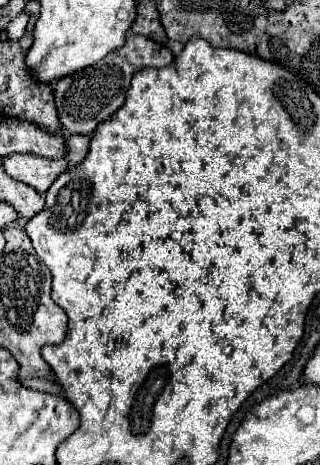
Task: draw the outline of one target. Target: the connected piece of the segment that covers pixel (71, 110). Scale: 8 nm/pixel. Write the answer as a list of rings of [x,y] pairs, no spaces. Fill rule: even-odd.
[[[130,34],[122,50],[114,50],[104,60],[100,60],[96,66],[84,68],[82,72],[76,72],[68,78],[62,78],[54,82],[54,98],[58,108],[58,118],[62,122],[62,128],[68,134],[92,134],[102,122],[106,122],[122,104],[126,98],[126,90],[130,86],[130,80],[134,72],[142,68],[164,68],[174,62],[174,54],[148,38]]]

